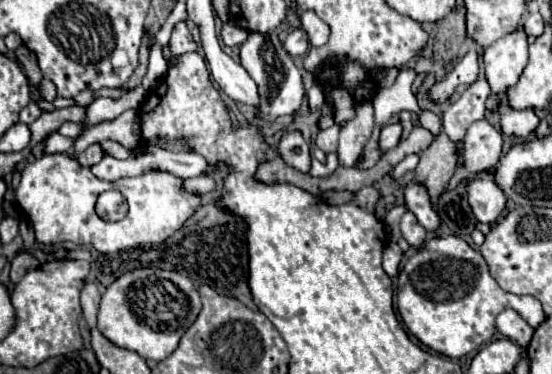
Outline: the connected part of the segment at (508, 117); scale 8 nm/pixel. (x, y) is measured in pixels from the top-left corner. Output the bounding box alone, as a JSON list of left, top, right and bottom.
[500,102,536,138]

